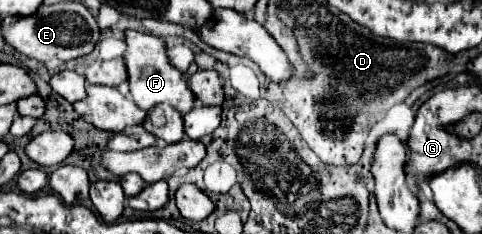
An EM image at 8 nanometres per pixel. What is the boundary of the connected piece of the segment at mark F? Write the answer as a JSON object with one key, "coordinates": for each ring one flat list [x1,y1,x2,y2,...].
{"coordinates":[[126,32,126,44,128,52,124,56,126,68,128,68,128,82,130,82,130,92,134,96,134,102,138,108,144,112,150,112,158,104,170,104,182,114,190,112,196,106,194,92,190,90,188,82,184,80,184,72,180,72,176,66,170,64,168,54,166,54,166,44,162,38,146,34,146,32]]}

